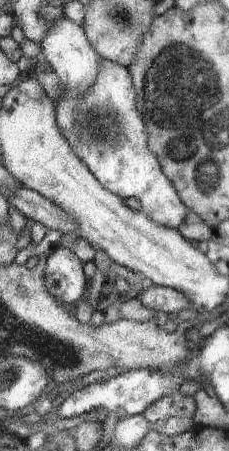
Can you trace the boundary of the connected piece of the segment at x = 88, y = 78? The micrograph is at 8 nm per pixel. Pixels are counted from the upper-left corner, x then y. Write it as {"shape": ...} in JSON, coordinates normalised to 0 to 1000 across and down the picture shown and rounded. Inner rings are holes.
{"shape":[[[301,40],[236,47],[201,80],[175,91],[175,104],[179,122],[253,166],[284,204],[358,204],[371,195],[402,193],[437,151],[441,126],[389,95],[358,58]]]}

